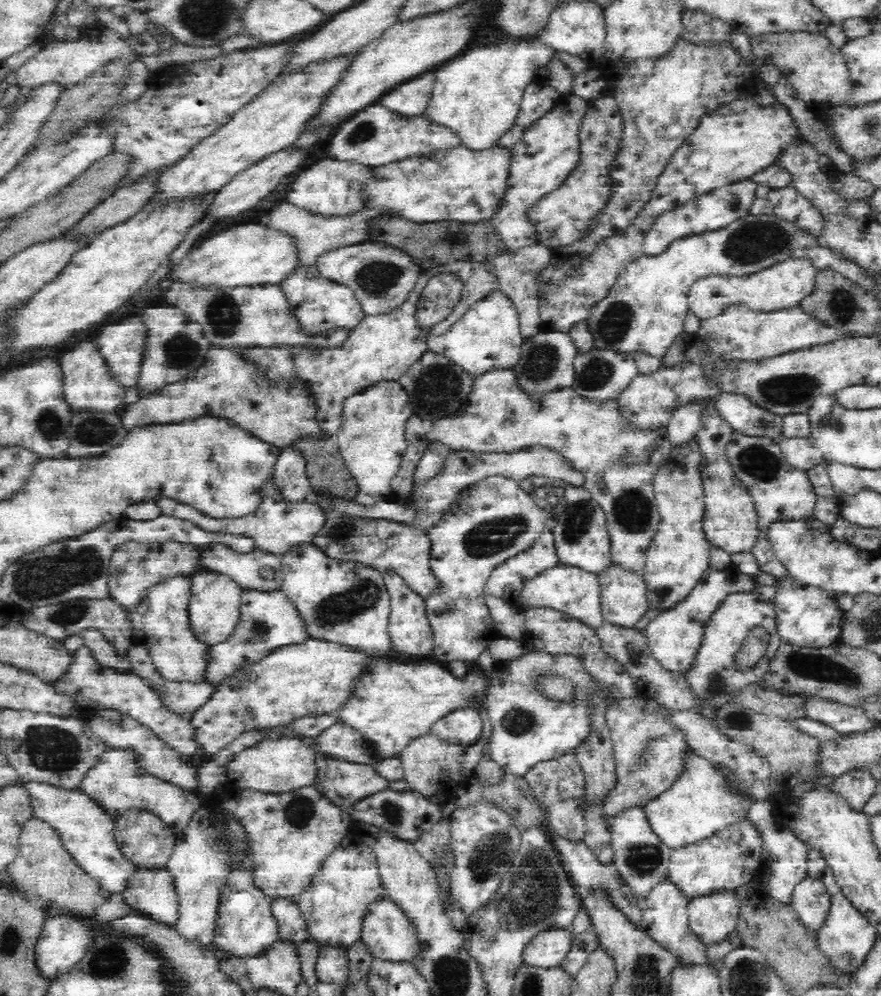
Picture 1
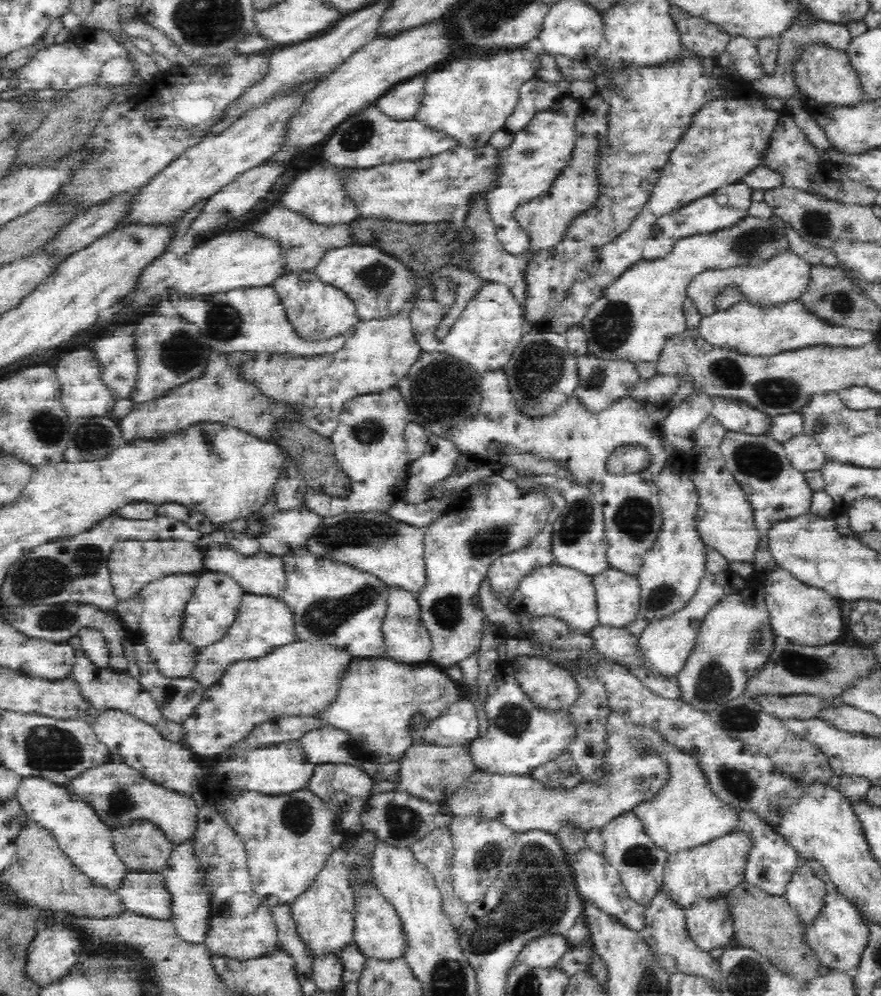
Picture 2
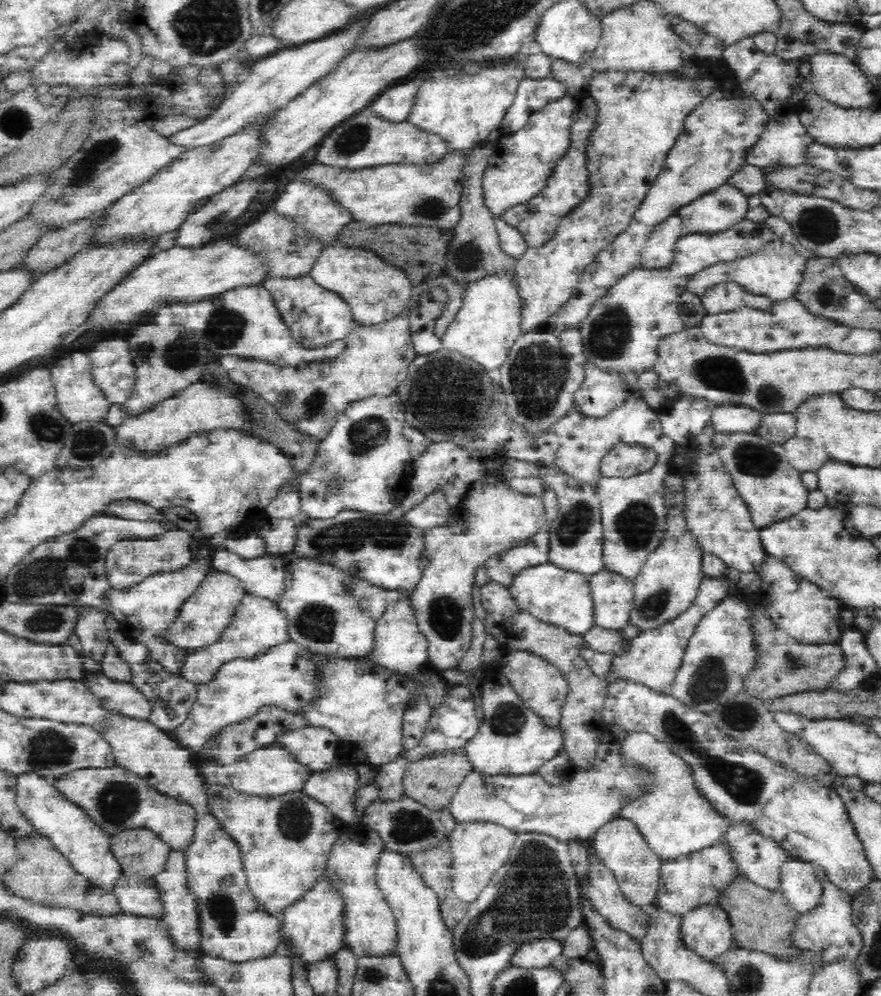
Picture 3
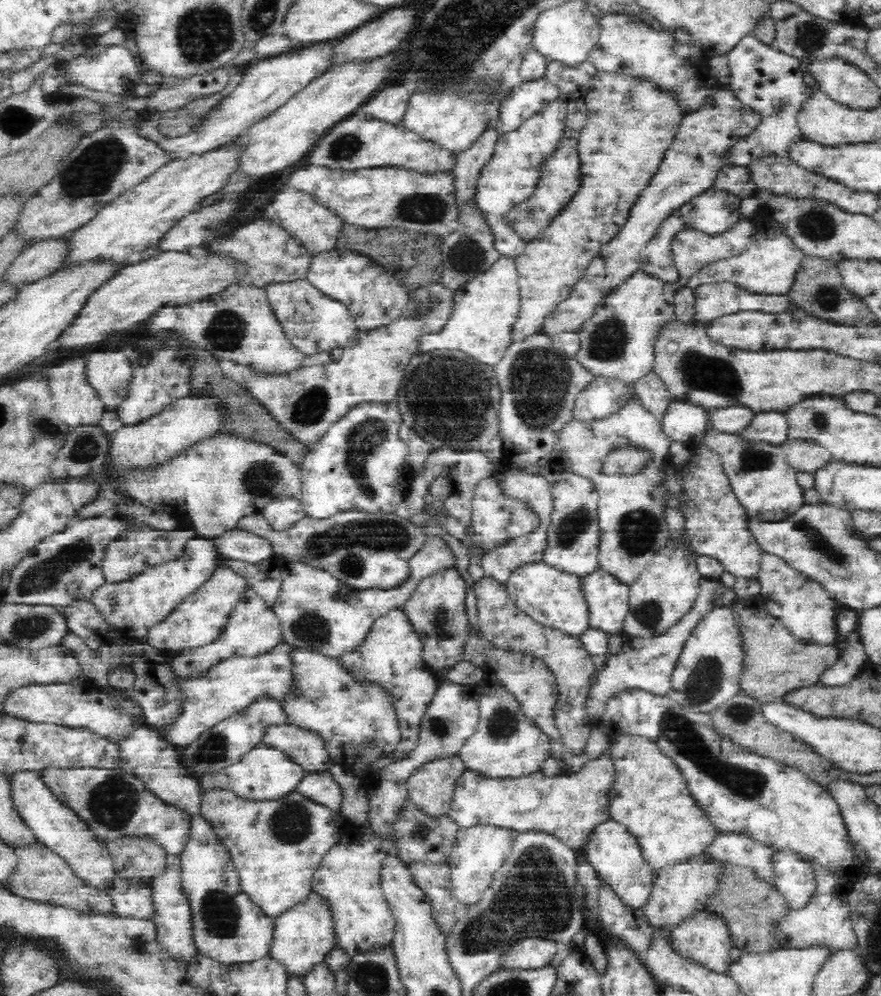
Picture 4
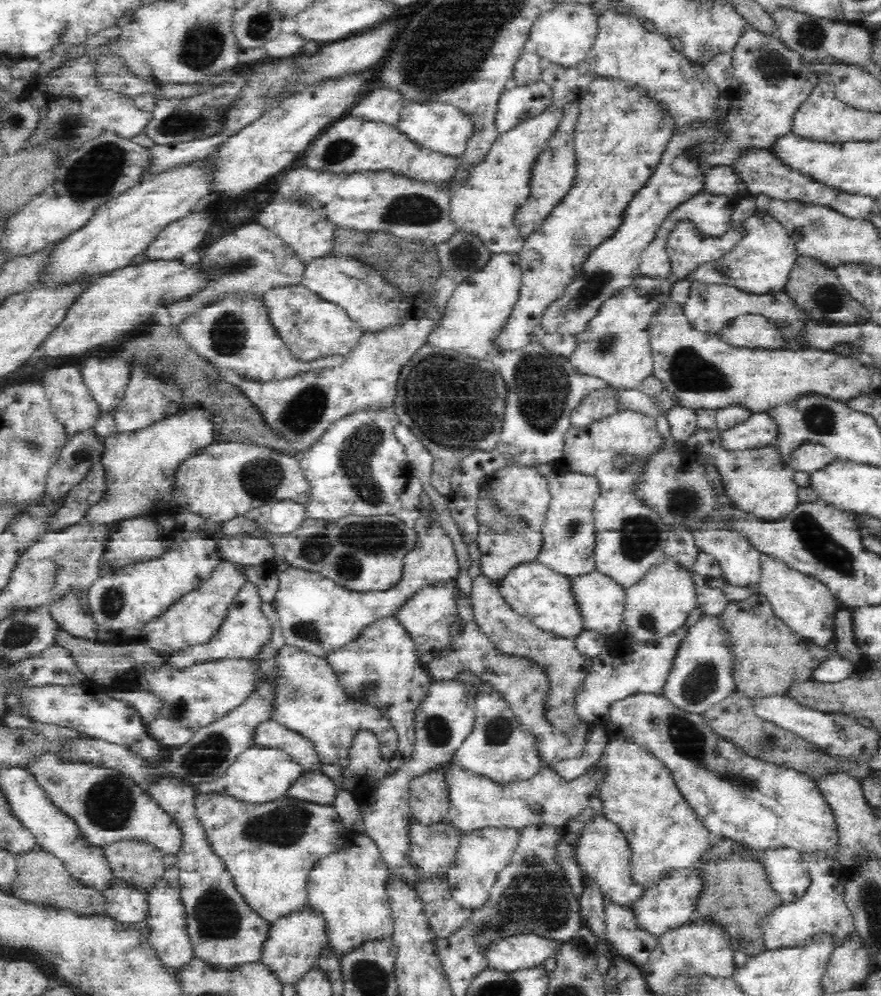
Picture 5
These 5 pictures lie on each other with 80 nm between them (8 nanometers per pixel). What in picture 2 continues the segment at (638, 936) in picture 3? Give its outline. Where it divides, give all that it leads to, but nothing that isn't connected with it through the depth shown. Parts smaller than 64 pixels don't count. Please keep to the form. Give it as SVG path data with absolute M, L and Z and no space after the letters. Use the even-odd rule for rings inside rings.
M589 848L582 850L582 854L578 856L578 860L574 862L572 867L579 893L594 903L603 914L611 916L615 922L622 924L622 926L640 936L642 930L646 928L645 906L635 903L628 897L615 868L607 864L602 854Z

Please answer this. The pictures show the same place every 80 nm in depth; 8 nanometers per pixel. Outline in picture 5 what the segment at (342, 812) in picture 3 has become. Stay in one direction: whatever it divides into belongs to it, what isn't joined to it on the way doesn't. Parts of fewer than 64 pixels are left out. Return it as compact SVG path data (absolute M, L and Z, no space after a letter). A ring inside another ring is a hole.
M319 769L305 770L293 784L290 784L284 796L288 800L331 804L335 798L335 789L330 777Z

